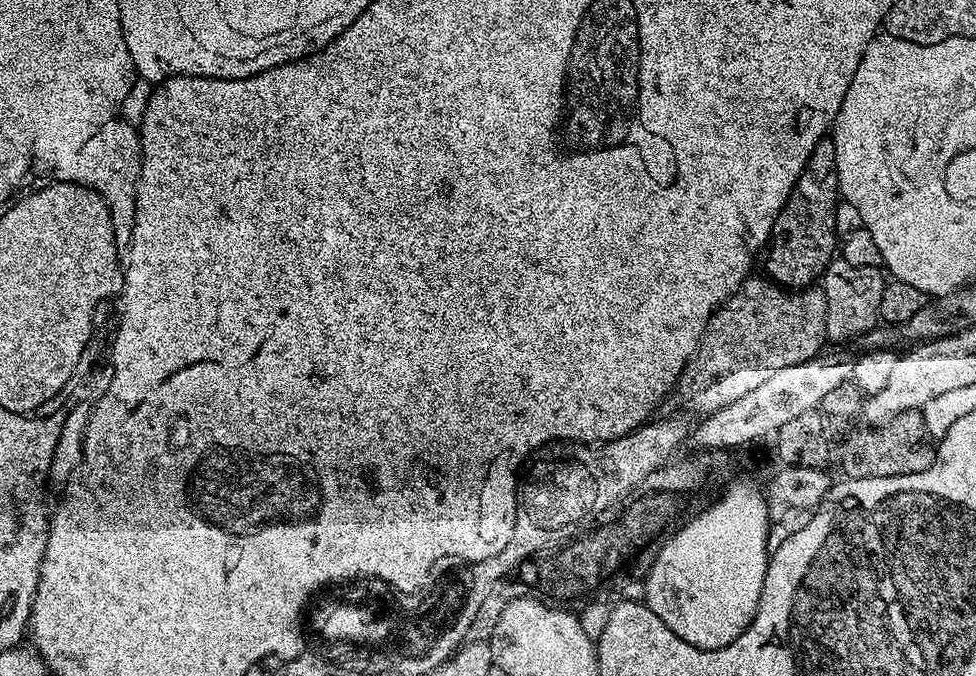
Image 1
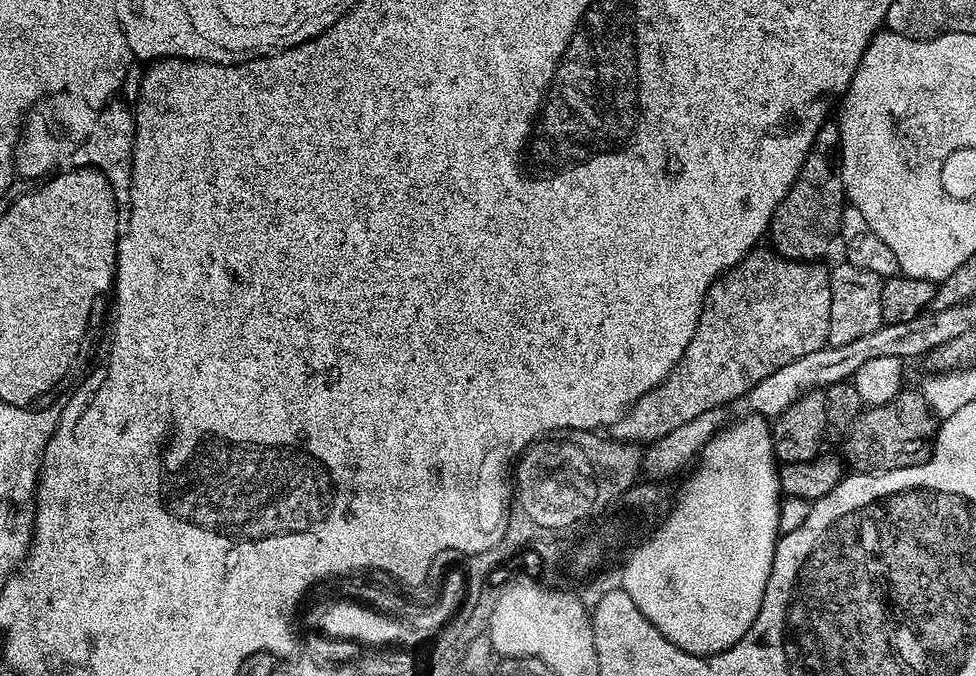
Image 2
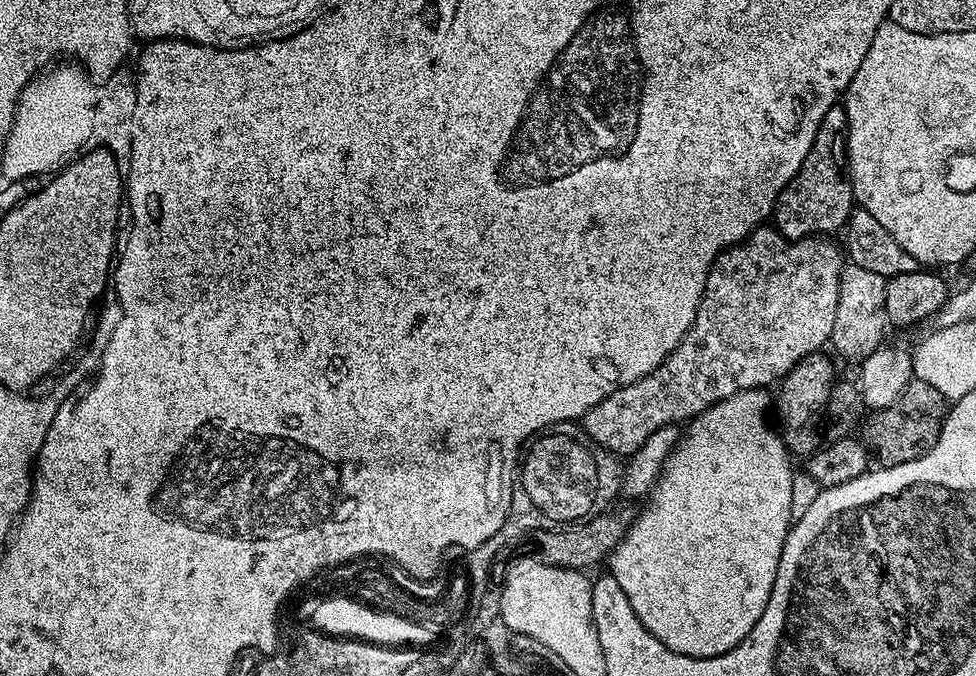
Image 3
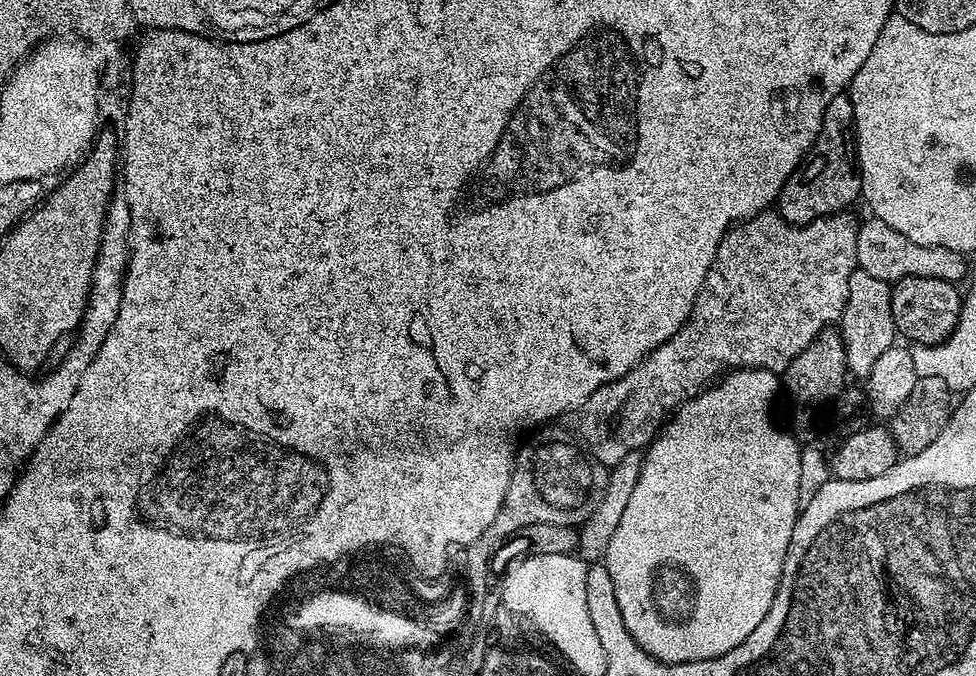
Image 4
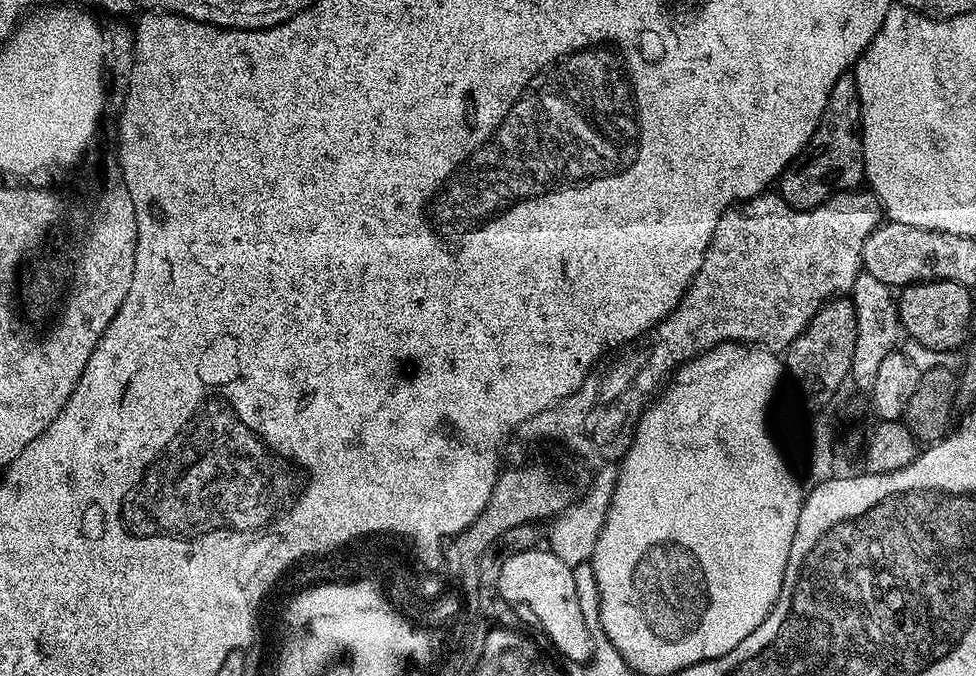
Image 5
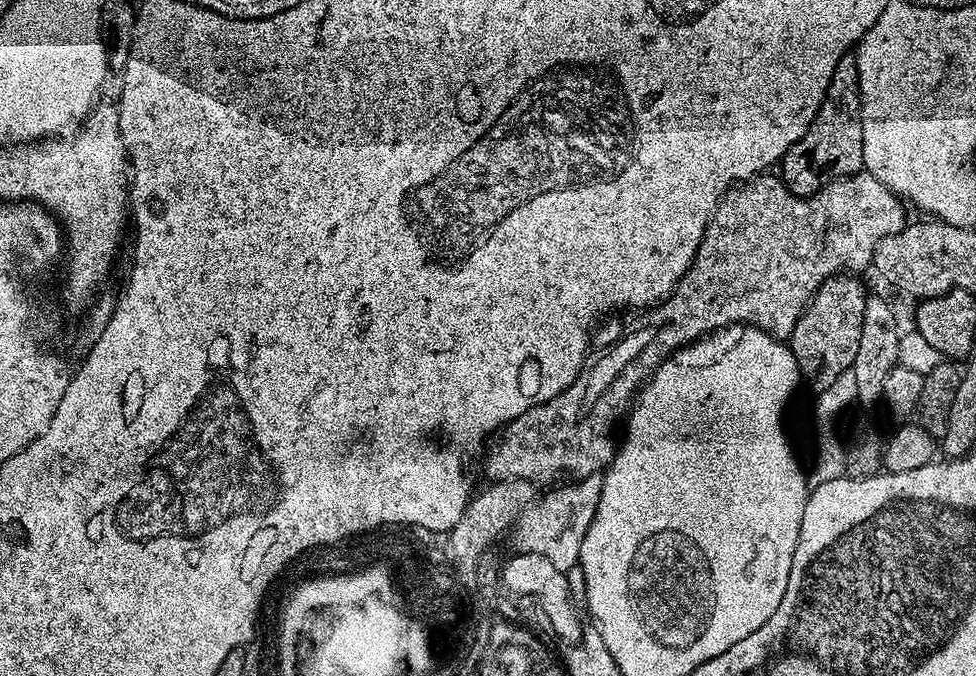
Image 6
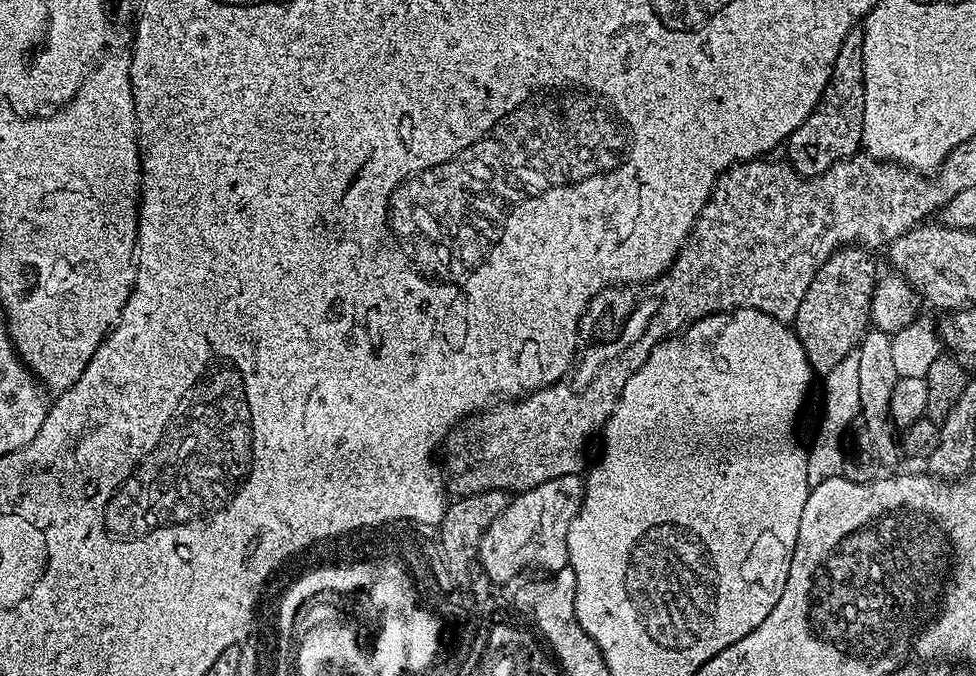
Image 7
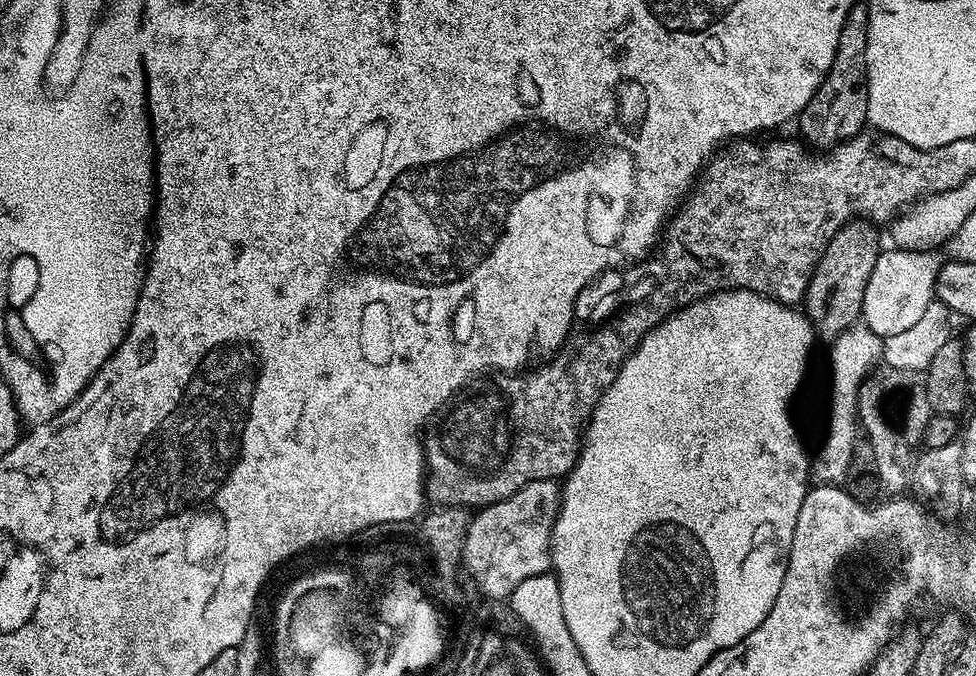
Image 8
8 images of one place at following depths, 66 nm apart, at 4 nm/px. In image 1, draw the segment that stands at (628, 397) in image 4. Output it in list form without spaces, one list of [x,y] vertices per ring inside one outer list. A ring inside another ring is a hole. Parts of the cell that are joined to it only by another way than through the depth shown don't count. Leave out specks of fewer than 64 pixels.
[[[749,275],[740,289],[712,313],[696,352],[690,362],[686,362],[674,389],[674,397],[686,411],[707,414],[722,406],[730,406],[730,402],[735,402],[749,390],[762,386],[762,382],[767,382],[774,374],[778,374],[778,370],[783,370],[785,366],[798,366],[798,362],[812,360],[825,351],[824,344],[826,345],[828,335],[823,287],[809,286],[789,290],[781,288],[763,275],[756,275]]]

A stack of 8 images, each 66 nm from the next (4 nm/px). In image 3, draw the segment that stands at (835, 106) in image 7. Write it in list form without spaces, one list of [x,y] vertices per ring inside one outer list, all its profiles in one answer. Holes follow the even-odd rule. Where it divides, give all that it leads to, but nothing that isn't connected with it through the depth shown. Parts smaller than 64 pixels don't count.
[[[843,107],[826,110],[818,134],[810,146],[810,154],[802,162],[798,174],[778,194],[774,209],[774,227],[787,240],[824,238],[828,232],[845,227],[854,207],[852,179],[848,176],[848,119]]]

